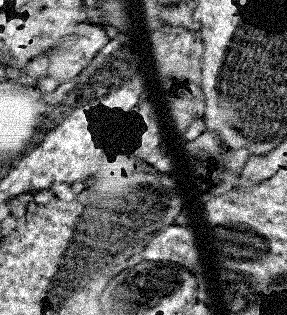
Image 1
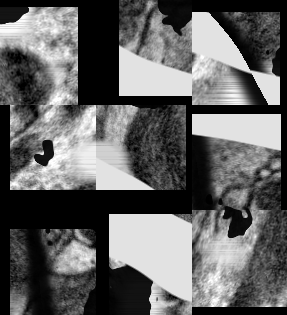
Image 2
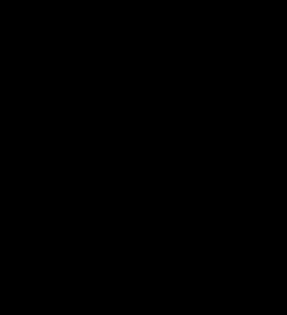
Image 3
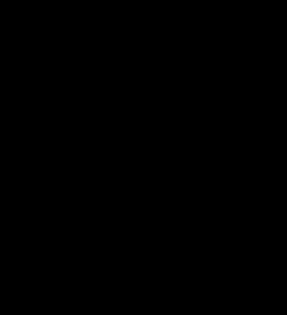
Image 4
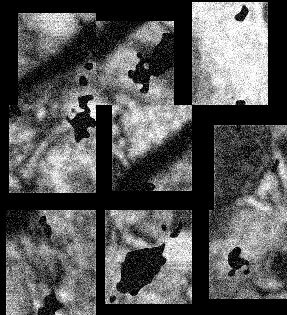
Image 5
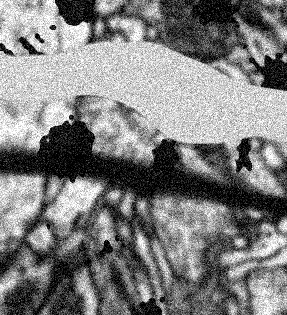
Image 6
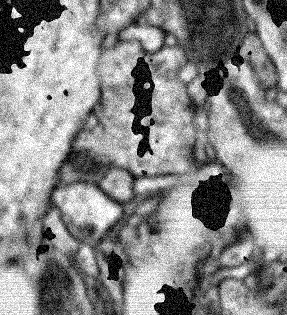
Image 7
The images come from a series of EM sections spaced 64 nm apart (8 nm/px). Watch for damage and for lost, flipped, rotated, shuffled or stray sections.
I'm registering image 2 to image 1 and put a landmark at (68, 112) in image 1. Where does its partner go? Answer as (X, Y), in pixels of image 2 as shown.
(58, 130)

